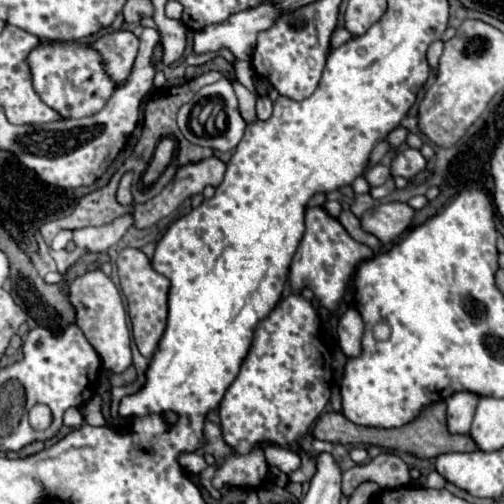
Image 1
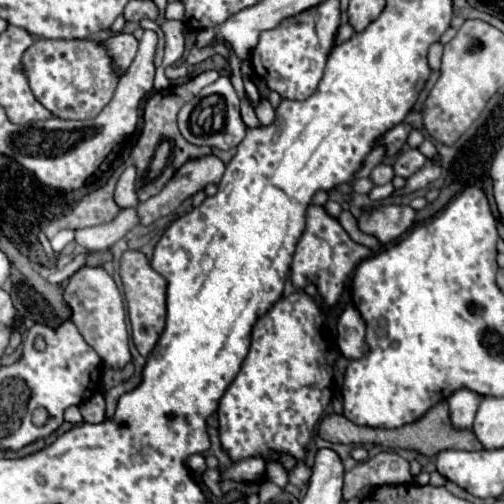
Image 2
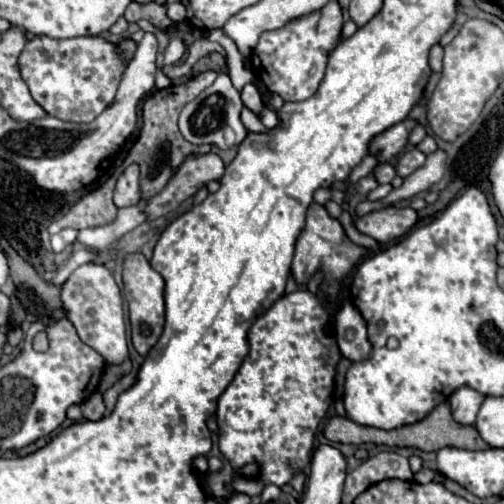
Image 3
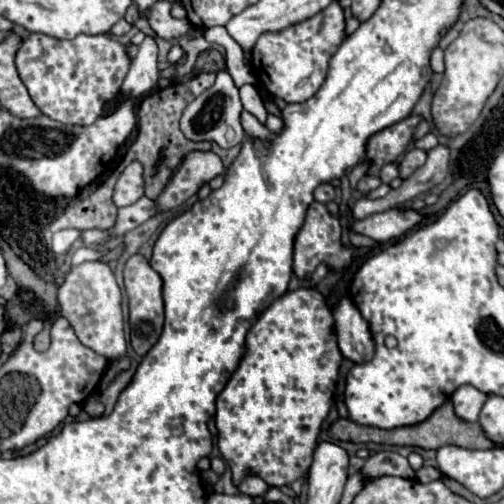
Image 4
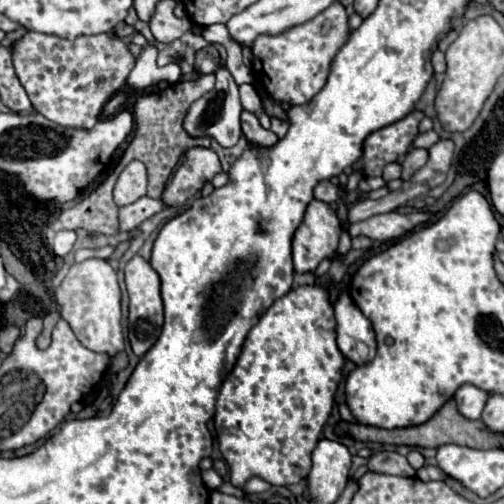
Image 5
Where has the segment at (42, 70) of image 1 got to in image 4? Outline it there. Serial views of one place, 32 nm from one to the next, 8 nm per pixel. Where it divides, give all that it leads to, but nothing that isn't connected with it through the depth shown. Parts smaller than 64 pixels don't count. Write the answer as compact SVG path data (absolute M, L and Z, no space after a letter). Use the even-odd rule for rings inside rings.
M30 34L16 52L16 70L40 112L60 124L92 126L118 96L132 58L124 44L106 34L60 40L46 34Z

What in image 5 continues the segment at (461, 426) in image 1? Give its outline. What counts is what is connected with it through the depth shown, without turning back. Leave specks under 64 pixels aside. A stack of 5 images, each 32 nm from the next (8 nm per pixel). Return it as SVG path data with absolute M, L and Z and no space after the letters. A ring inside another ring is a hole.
M464 384L464 386L458 388L454 400L456 400L458 408L460 408L460 414L464 414L470 420L476 420L476 418L482 416L482 410L484 410L484 406L488 402L488 396L490 394L480 390L478 386Z

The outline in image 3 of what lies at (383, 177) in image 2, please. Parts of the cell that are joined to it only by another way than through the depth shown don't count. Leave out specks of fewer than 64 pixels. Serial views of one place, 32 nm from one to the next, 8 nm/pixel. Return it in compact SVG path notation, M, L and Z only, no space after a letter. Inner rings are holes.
M380 164L380 166L376 168L374 176L376 176L376 180L378 180L380 184L388 184L388 182L392 182L392 178L396 178L396 168L394 168L392 164Z

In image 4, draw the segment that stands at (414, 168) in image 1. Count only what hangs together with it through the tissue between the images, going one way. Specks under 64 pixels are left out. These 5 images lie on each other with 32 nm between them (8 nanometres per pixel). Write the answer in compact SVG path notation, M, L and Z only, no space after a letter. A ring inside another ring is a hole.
M410 148L404 154L404 160L400 162L400 178L406 180L416 168L420 168L426 162L426 152L418 150L418 148Z

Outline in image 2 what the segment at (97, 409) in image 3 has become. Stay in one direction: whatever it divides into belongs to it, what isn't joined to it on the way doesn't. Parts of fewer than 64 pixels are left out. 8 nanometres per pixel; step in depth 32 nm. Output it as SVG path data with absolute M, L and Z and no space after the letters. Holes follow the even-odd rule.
M96 392L90 400L86 400L80 406L80 412L86 422L92 422L92 424L102 422L104 420L104 396L100 392Z

